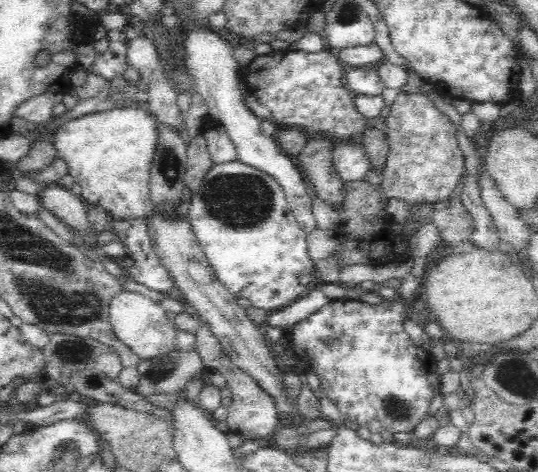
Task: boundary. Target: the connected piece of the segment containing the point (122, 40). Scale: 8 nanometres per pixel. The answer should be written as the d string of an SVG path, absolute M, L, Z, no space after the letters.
M123 30L107 31L108 48L104 53L97 52L92 64L92 73L110 81L120 77L127 69L128 40Z

